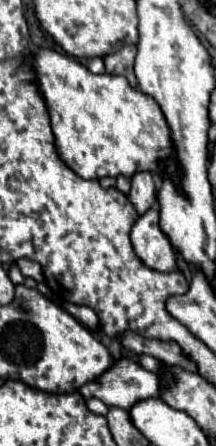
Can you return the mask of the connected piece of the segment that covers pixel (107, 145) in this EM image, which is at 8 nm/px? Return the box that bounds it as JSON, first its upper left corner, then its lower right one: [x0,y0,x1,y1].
[34,50,182,182]

